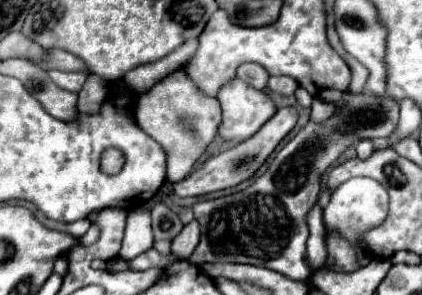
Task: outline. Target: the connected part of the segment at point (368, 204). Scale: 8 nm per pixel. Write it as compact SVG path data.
M351 178L351 180L347 180L345 184L341 184L331 194L329 206L323 210L325 224L331 226L331 230L339 230L355 246L355 250L359 252L361 266L369 264L369 258L363 252L365 246L361 242L361 234L365 230L369 230L371 226L379 226L385 220L385 216L387 216L387 204L389 204L387 190L383 186L379 186L379 182L375 182L371 178Z

